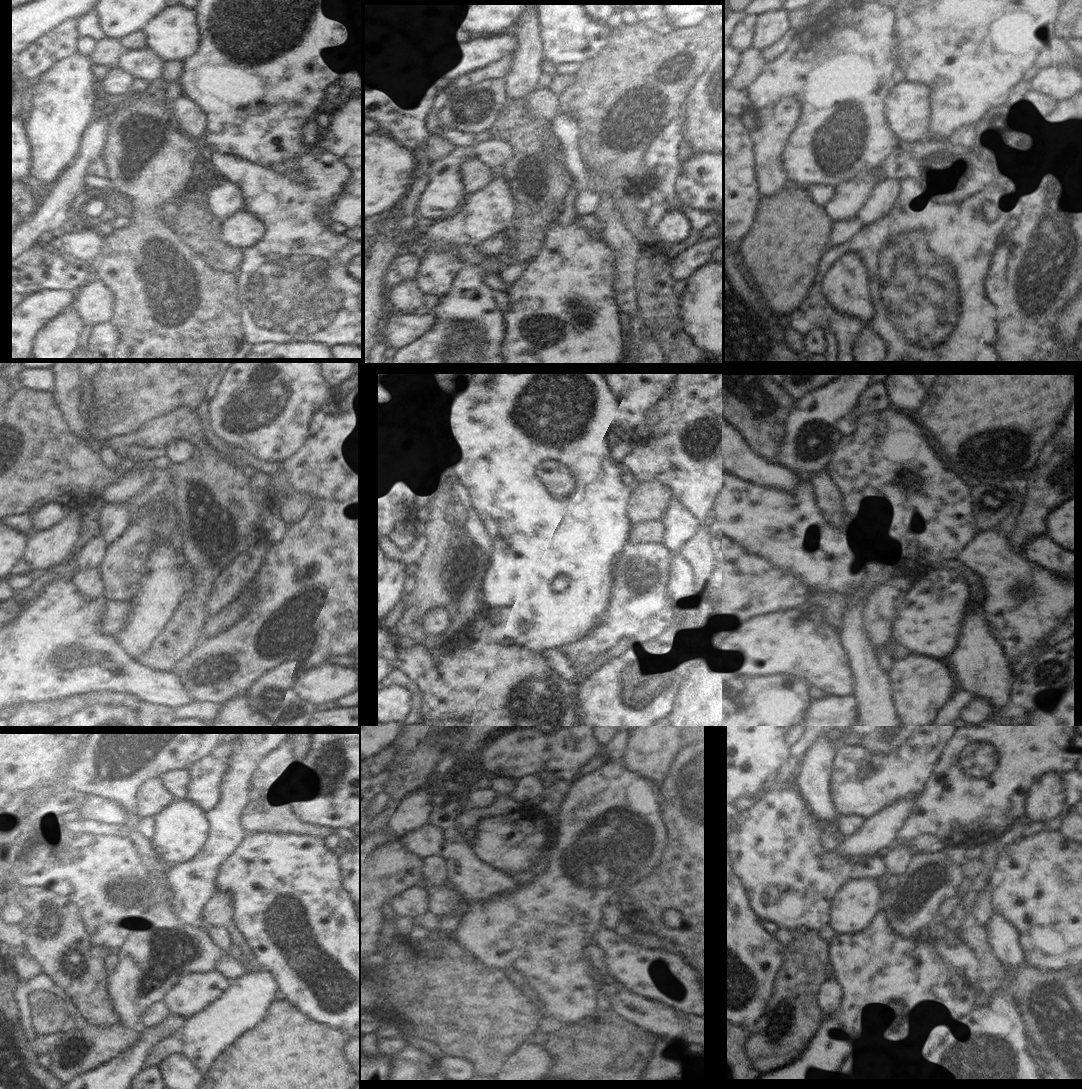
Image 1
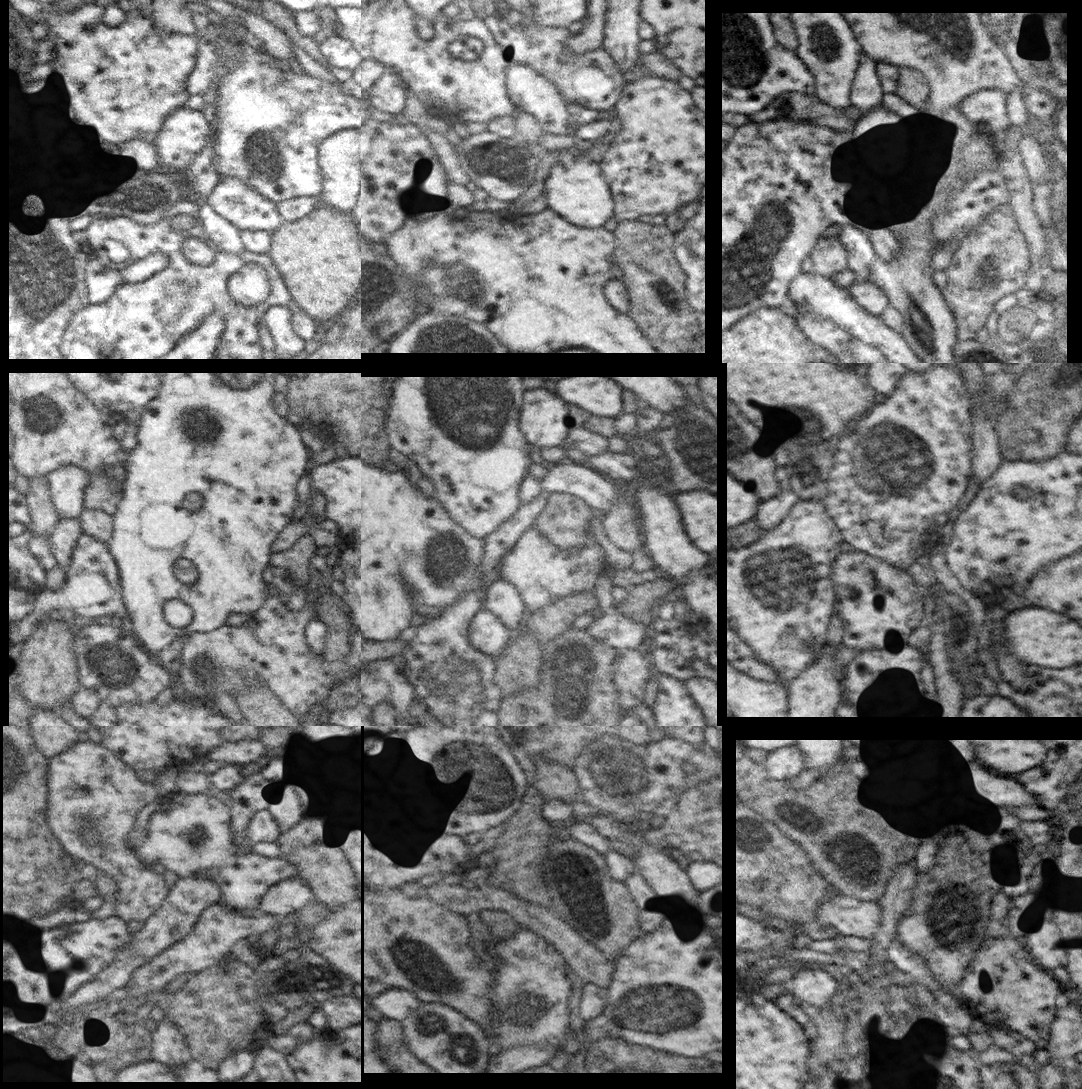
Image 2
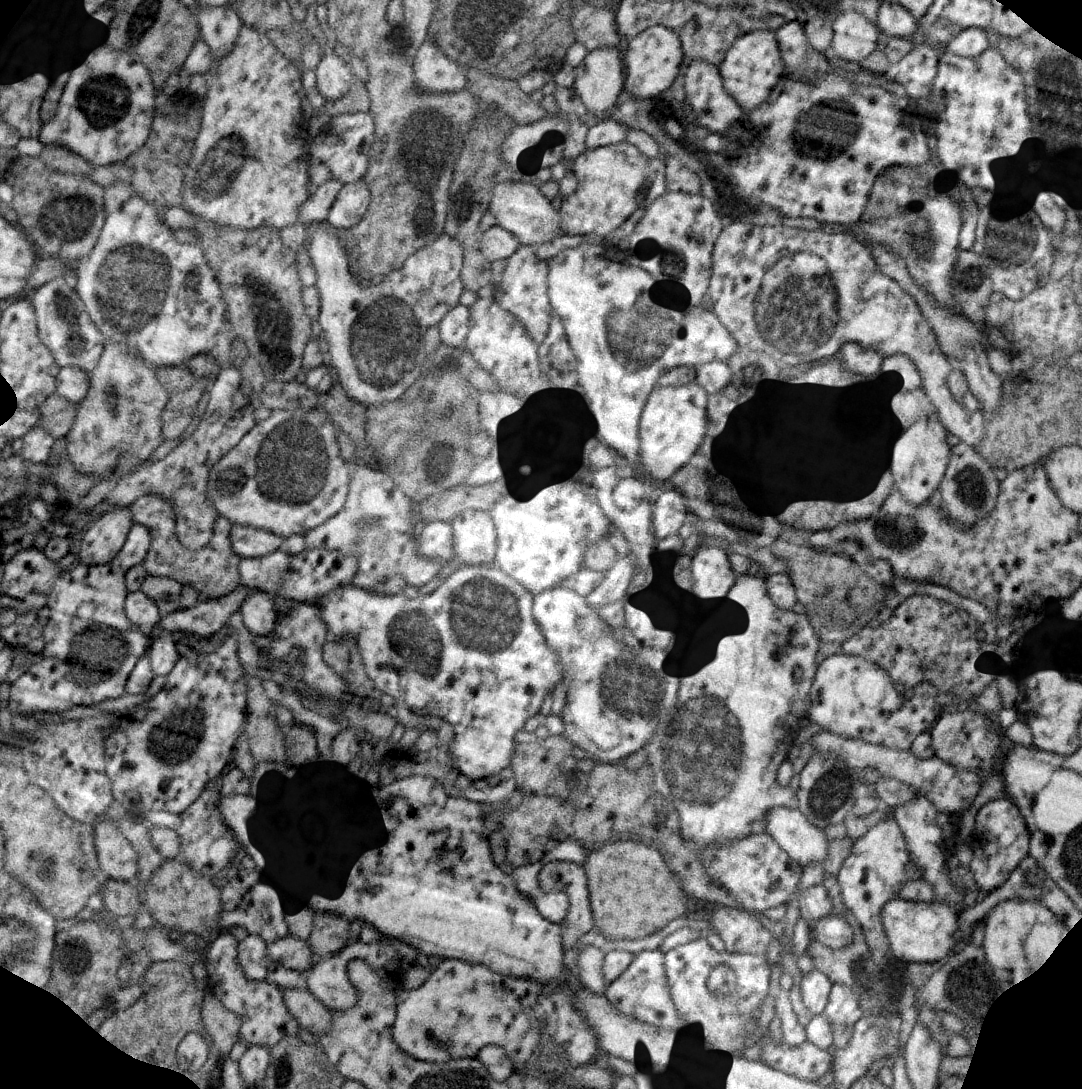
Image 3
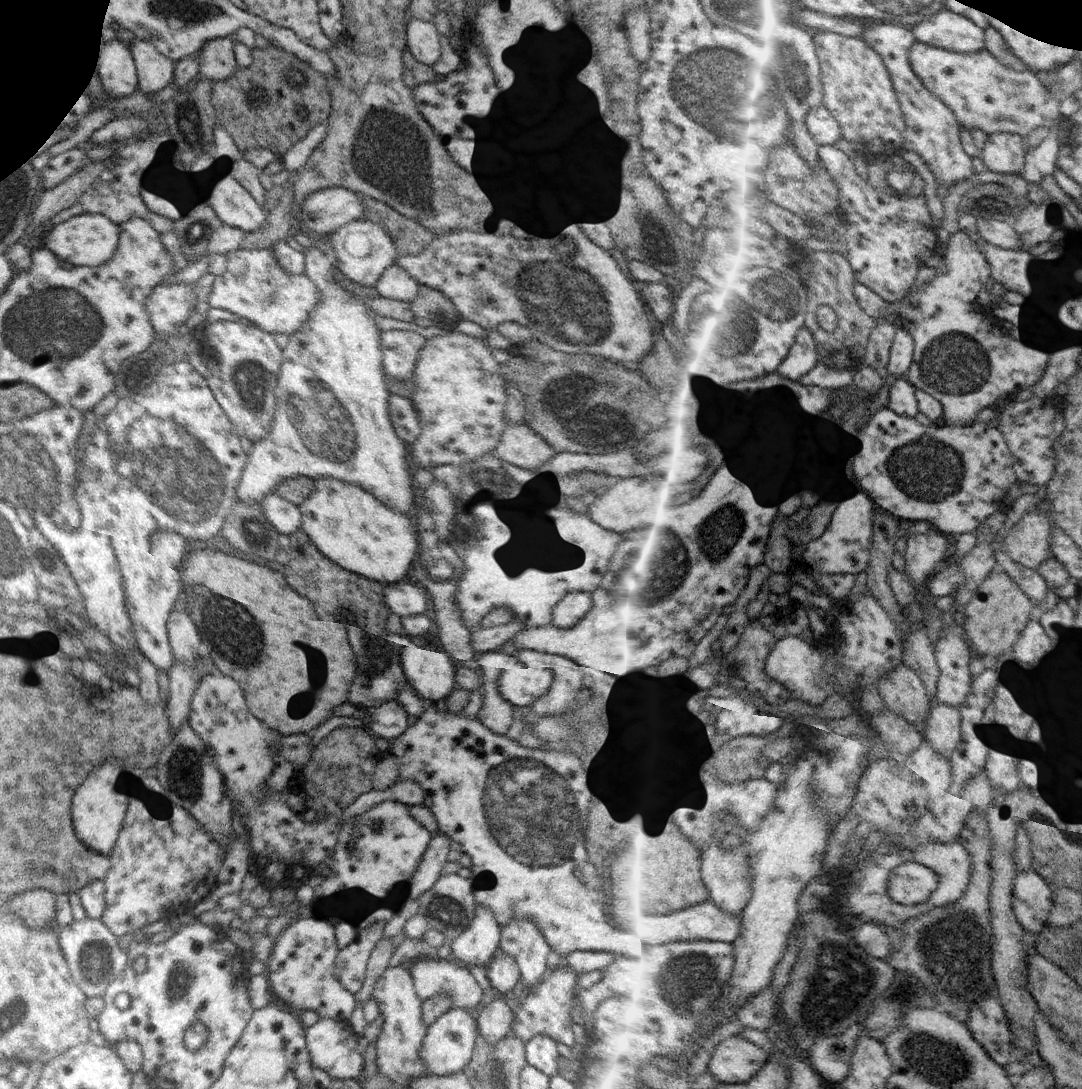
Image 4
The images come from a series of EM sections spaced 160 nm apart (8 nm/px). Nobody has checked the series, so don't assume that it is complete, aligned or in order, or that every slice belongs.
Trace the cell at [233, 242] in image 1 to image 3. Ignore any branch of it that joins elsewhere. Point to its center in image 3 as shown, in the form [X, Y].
[435, 539]

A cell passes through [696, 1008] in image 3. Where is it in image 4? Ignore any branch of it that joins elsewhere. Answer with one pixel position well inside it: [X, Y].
[626, 977]

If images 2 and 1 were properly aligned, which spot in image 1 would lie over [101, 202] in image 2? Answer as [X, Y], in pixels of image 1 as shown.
[990, 179]

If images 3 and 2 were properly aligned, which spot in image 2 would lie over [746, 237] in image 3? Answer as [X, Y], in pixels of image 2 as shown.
[916, 544]

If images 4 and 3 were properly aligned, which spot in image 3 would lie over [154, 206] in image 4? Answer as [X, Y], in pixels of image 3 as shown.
[678, 63]

